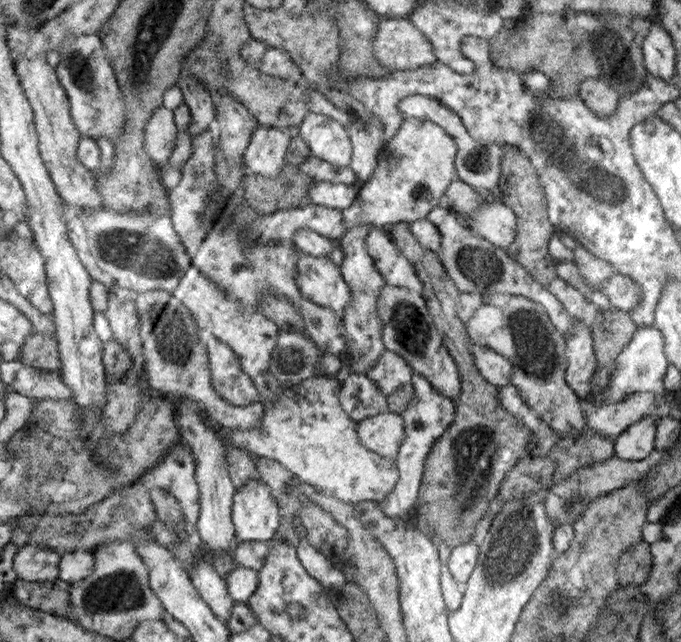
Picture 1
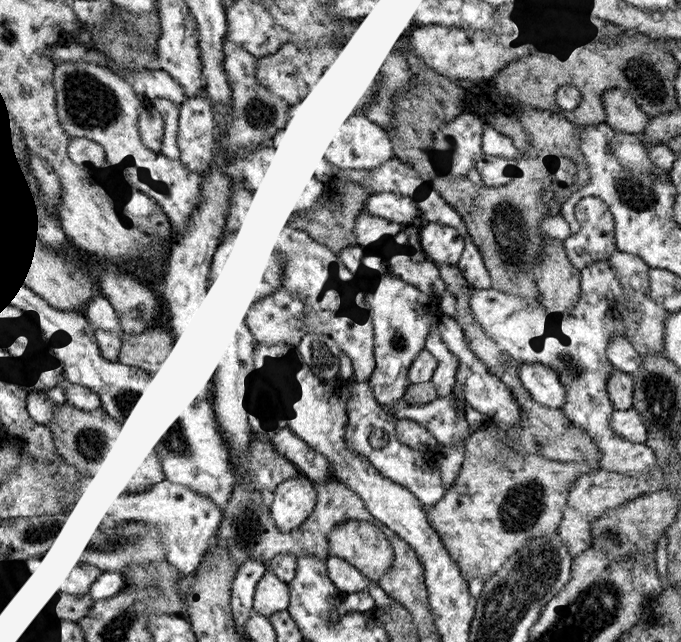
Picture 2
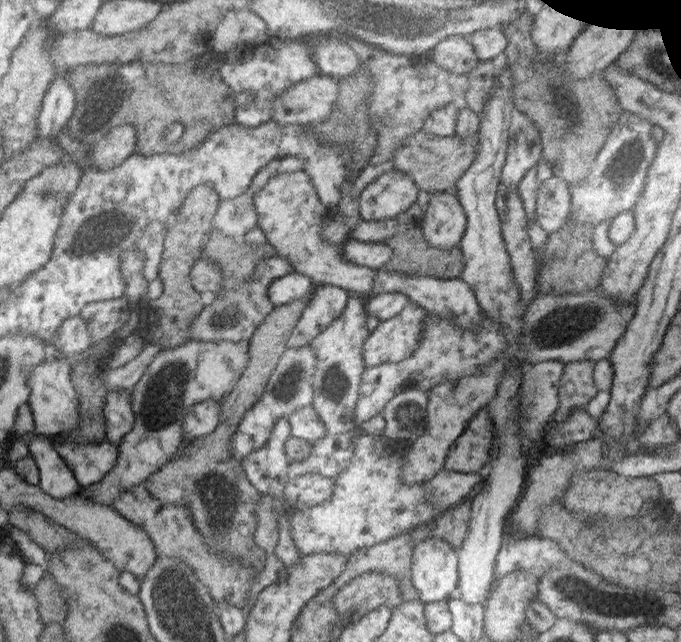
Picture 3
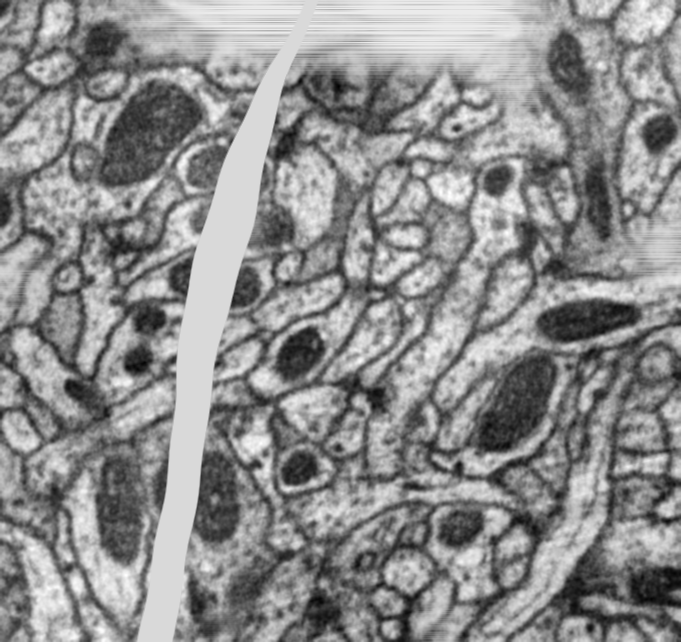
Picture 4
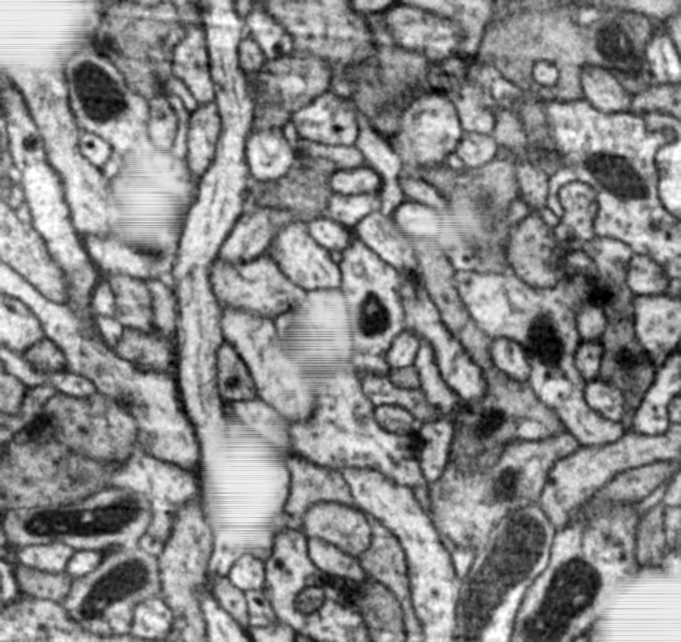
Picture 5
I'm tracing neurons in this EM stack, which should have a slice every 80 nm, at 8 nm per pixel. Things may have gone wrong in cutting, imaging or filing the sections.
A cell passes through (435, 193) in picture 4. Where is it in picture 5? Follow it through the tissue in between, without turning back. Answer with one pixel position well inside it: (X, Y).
(268, 155)

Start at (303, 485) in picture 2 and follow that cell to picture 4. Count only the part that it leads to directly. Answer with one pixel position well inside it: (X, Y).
(405, 570)

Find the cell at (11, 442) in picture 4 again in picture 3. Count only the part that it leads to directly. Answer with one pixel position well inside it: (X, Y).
(55, 479)

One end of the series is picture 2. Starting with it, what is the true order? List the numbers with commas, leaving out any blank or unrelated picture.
2, 5, 3, 1, 4

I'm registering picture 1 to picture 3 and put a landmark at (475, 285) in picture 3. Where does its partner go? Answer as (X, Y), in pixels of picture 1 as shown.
(230, 220)

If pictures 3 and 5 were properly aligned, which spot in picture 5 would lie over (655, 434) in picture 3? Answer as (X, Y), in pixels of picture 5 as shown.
(53, 350)

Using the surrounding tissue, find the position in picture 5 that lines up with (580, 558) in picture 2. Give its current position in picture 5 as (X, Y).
(555, 540)

